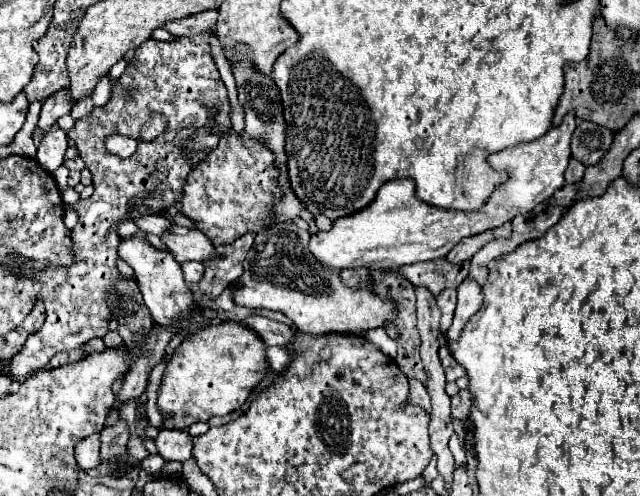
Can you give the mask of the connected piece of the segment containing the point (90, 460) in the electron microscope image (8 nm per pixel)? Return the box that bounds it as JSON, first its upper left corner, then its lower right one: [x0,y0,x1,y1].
[76,434,100,466]

